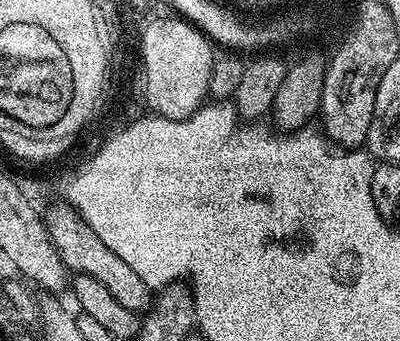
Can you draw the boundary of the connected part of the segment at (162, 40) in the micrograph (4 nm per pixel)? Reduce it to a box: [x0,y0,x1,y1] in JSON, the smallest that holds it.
[145,16,214,117]

